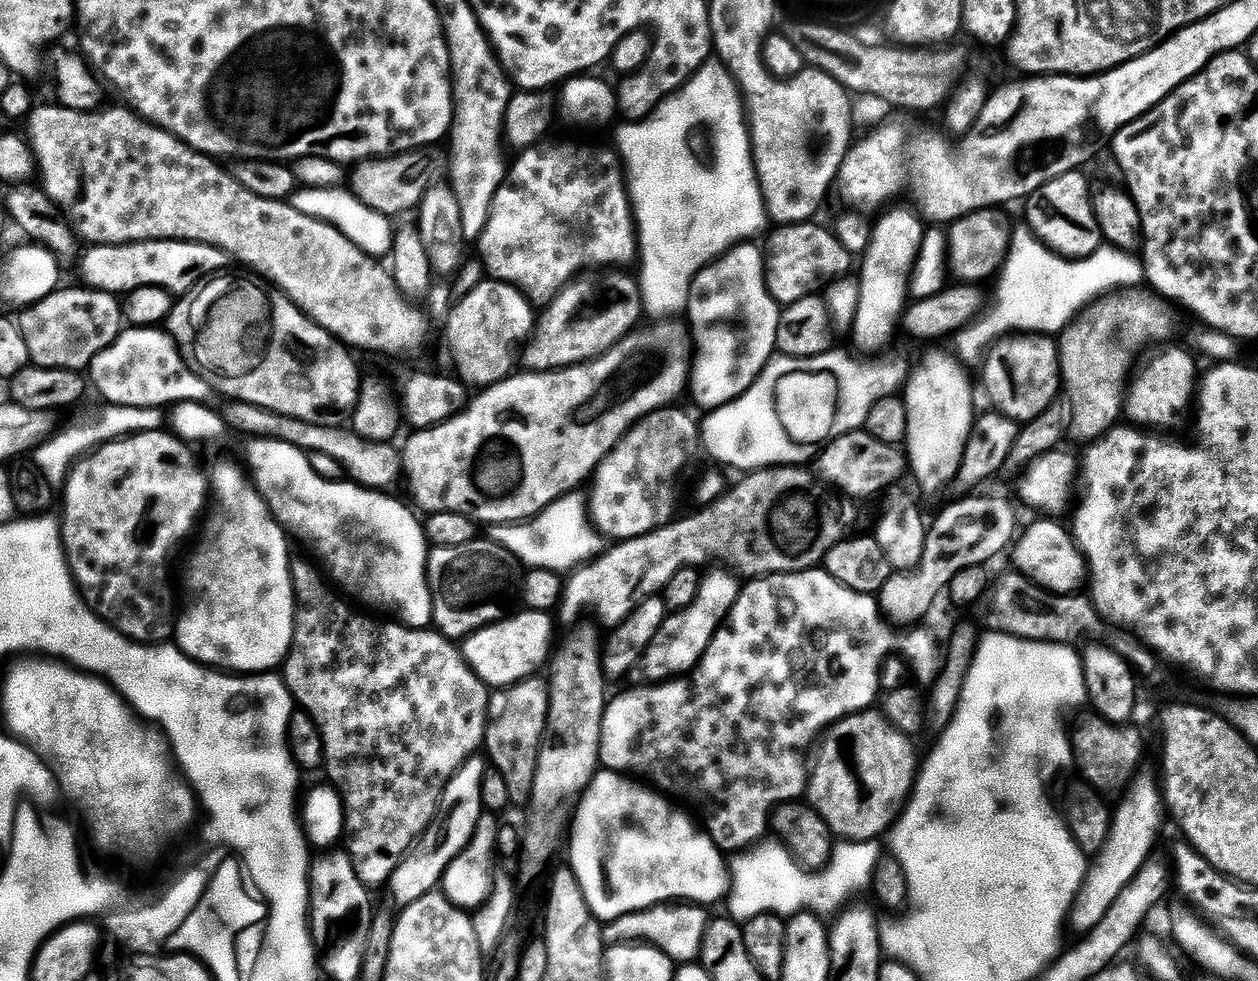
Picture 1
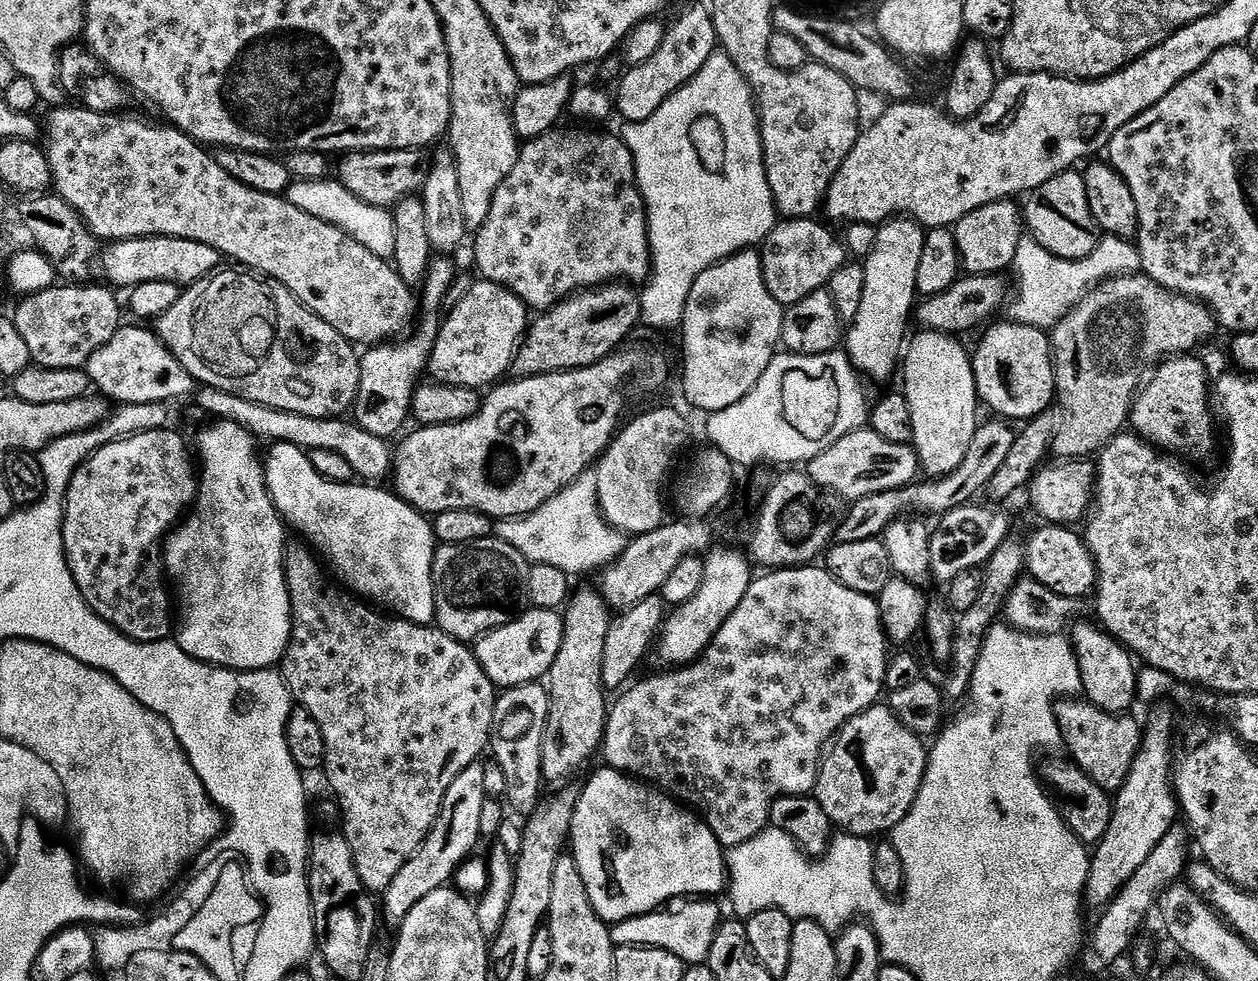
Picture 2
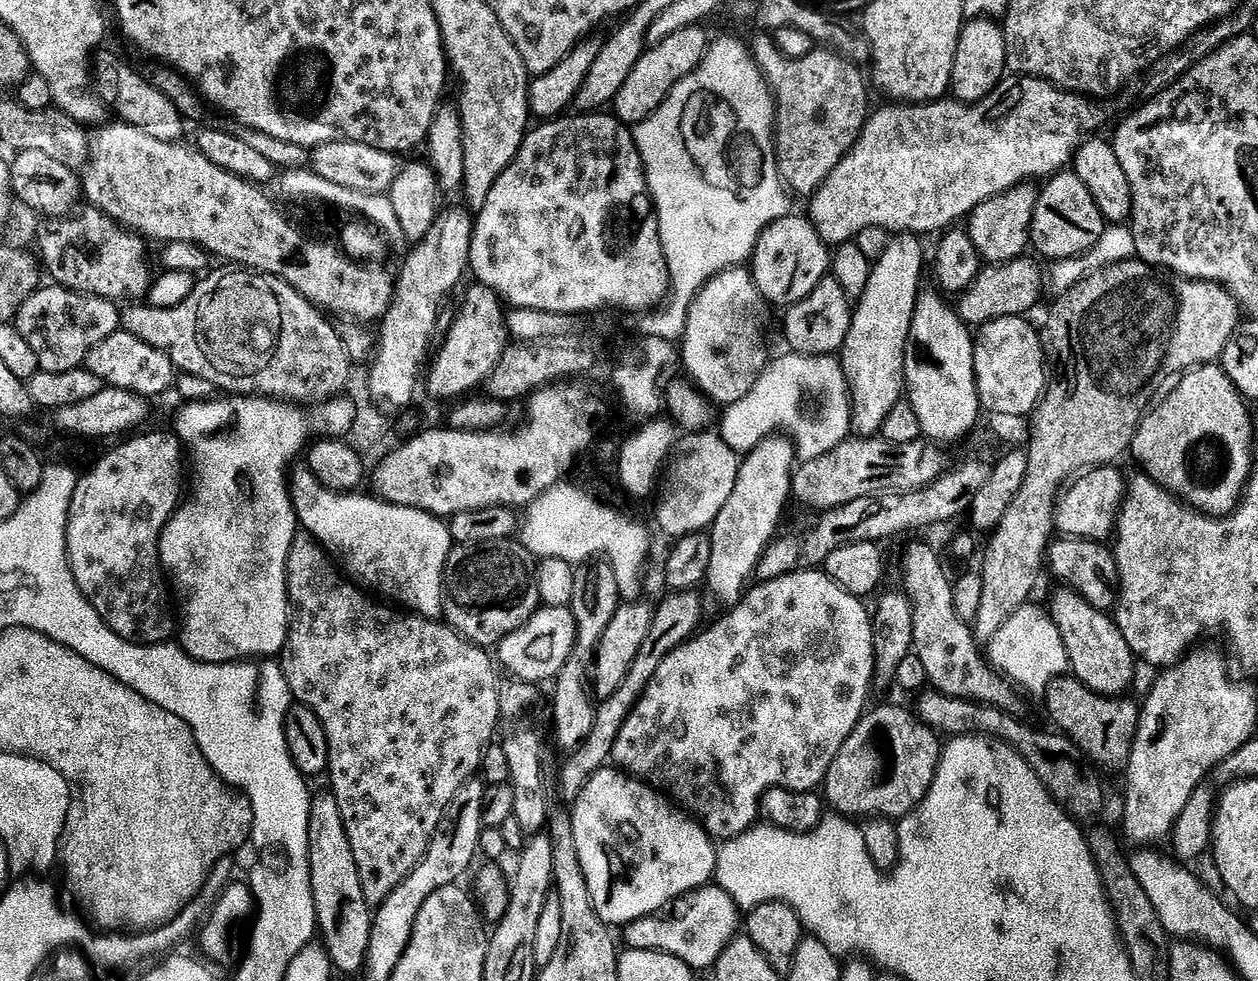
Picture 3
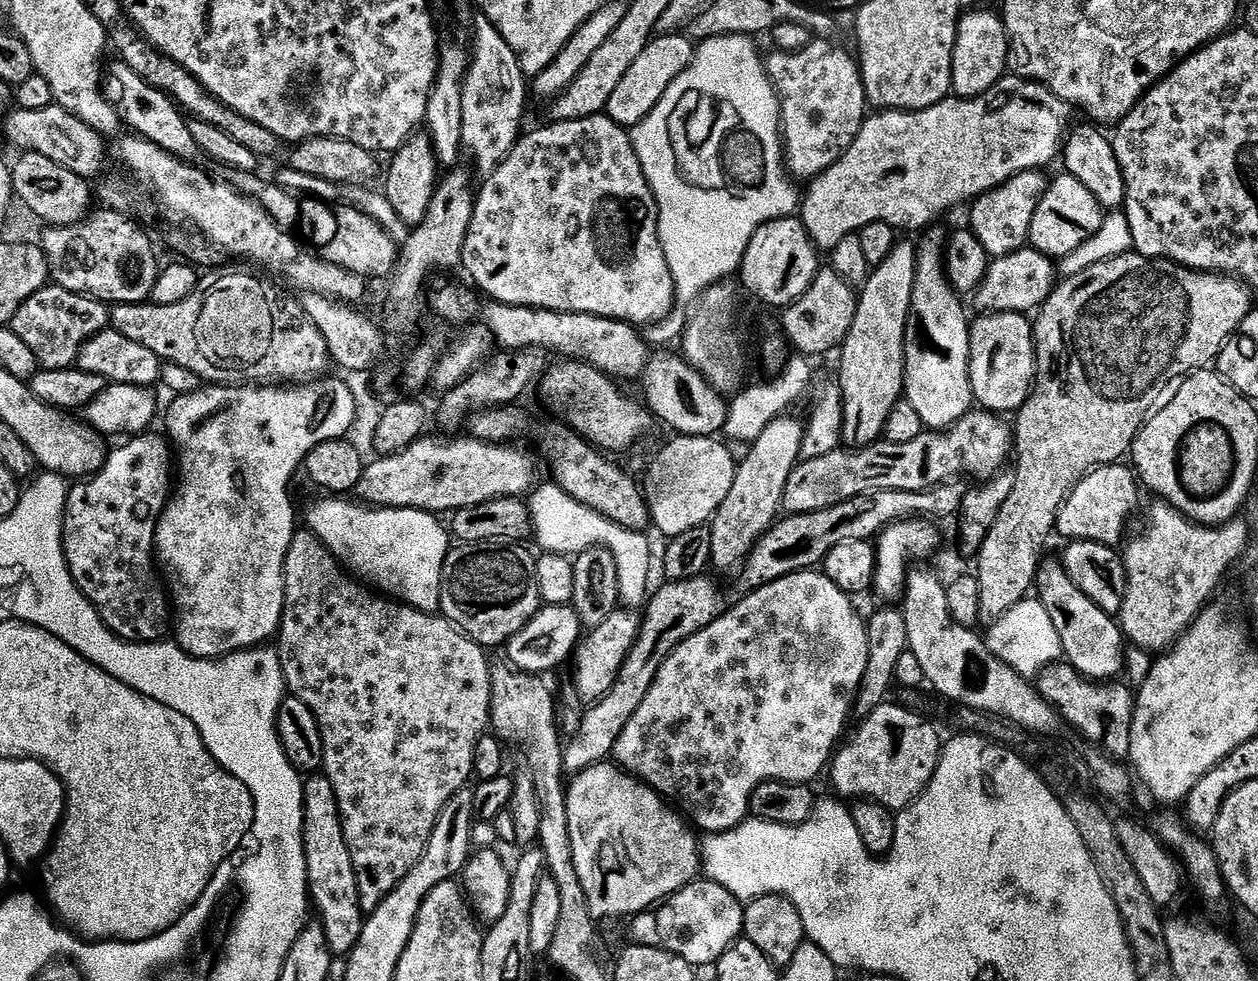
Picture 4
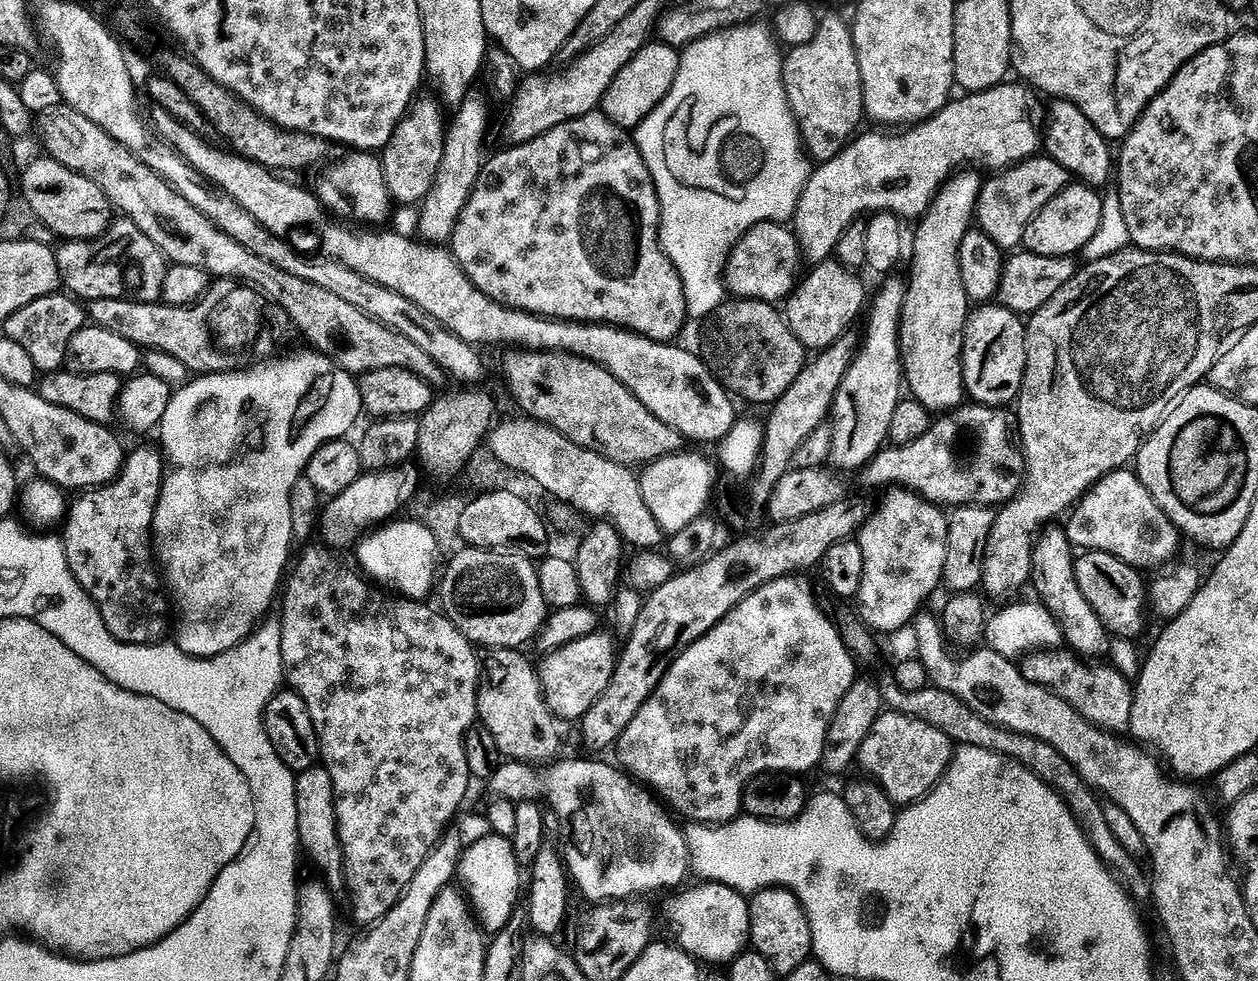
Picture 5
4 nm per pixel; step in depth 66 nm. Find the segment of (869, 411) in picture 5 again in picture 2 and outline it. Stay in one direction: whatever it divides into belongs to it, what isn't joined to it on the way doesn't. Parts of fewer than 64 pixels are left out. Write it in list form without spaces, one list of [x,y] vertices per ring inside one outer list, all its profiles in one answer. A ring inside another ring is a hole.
[[[893,218],[879,225],[873,250],[863,261],[865,289],[862,304],[857,316],[850,321],[849,328],[852,329],[849,332],[847,329],[844,348],[851,363],[865,377],[884,380],[895,368],[897,371],[909,335],[908,320],[910,324],[918,300],[918,262],[922,262],[925,235],[925,229],[915,220]]]

